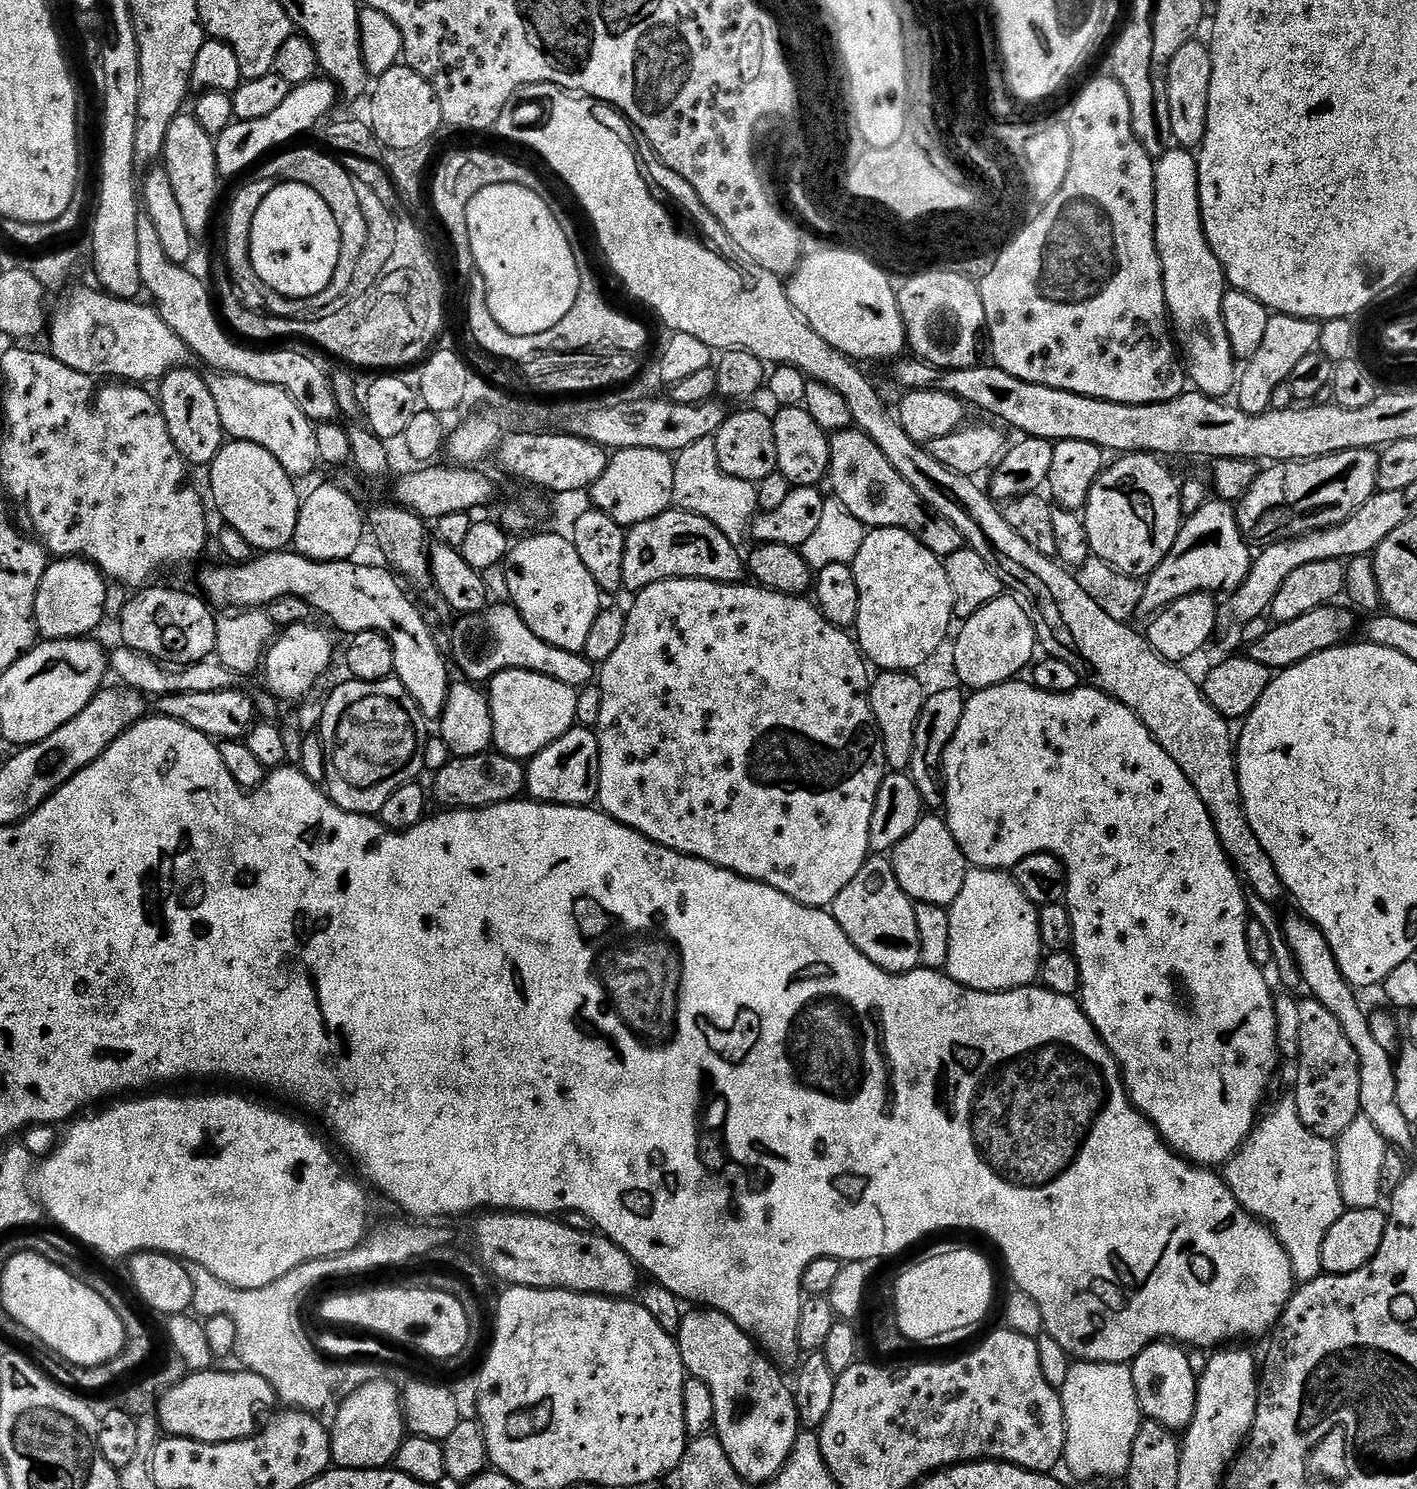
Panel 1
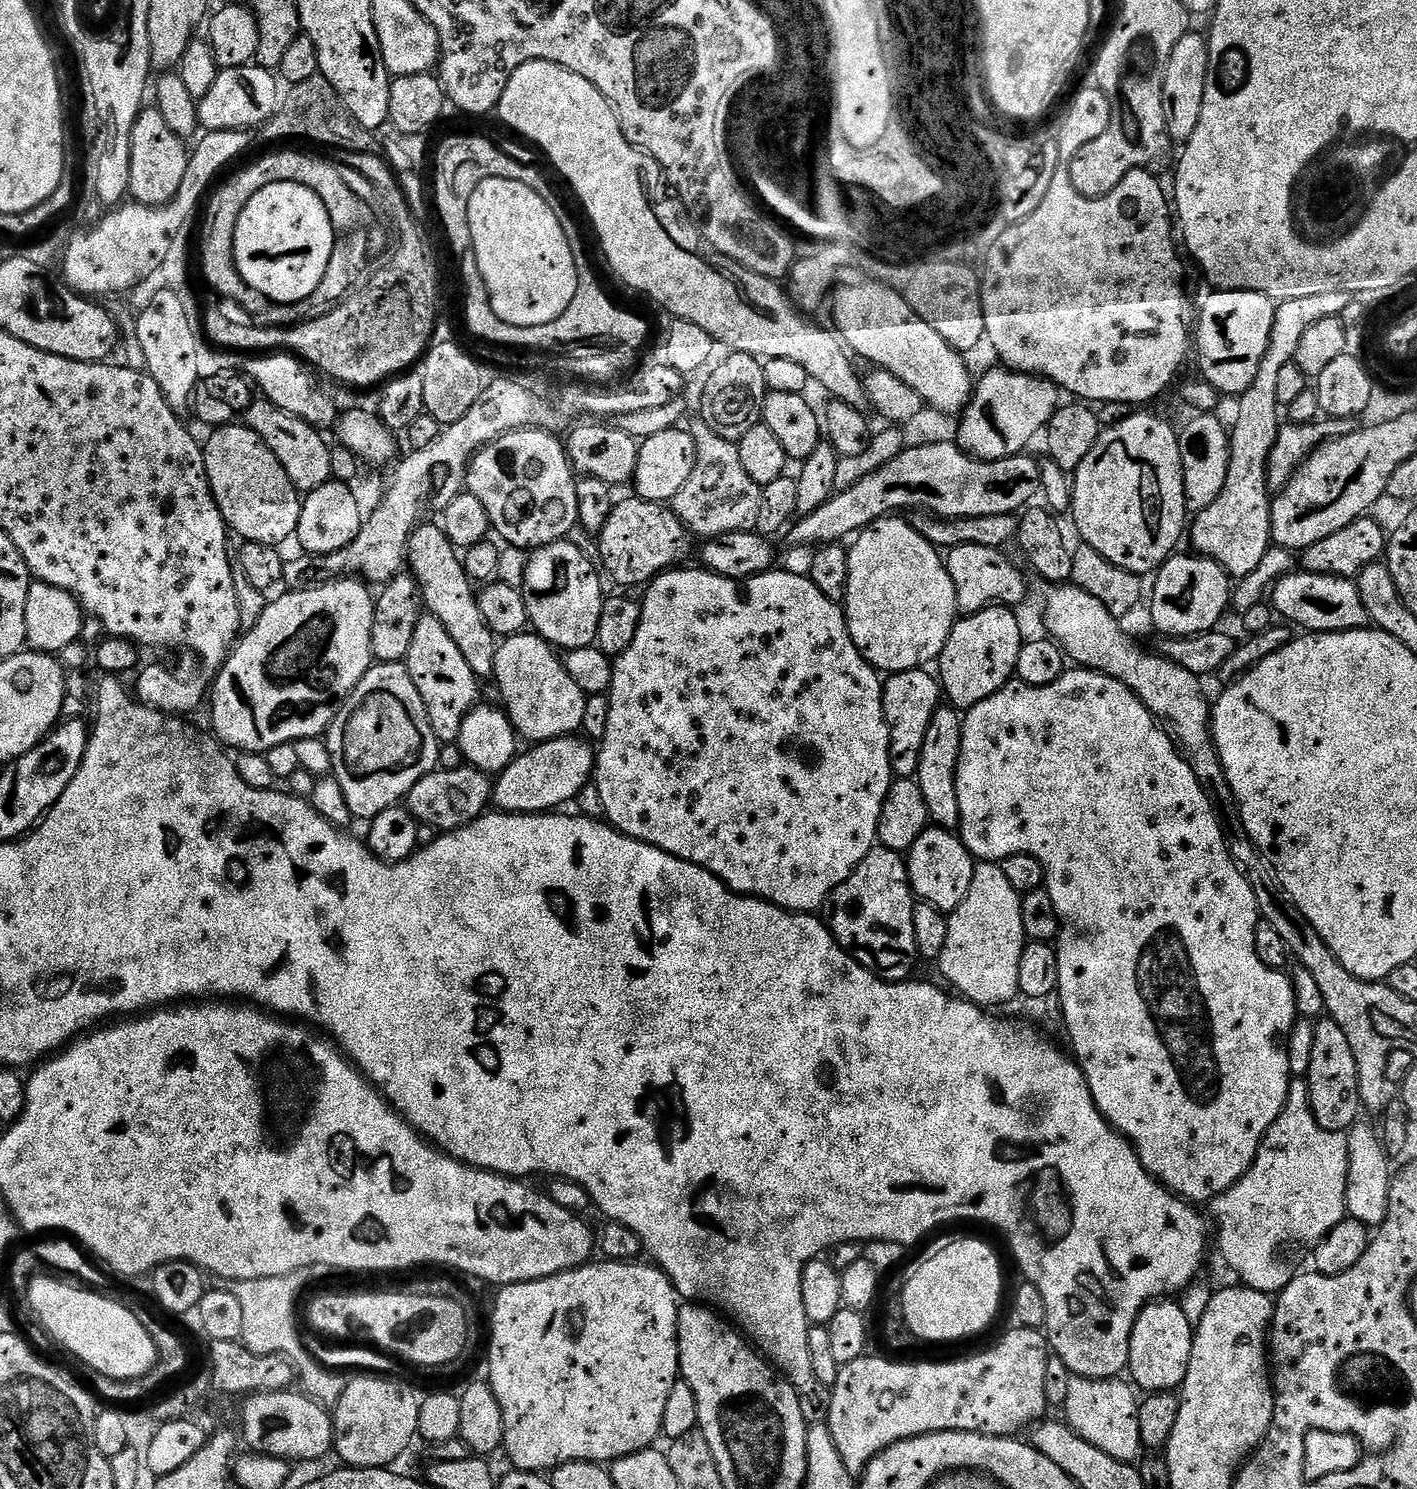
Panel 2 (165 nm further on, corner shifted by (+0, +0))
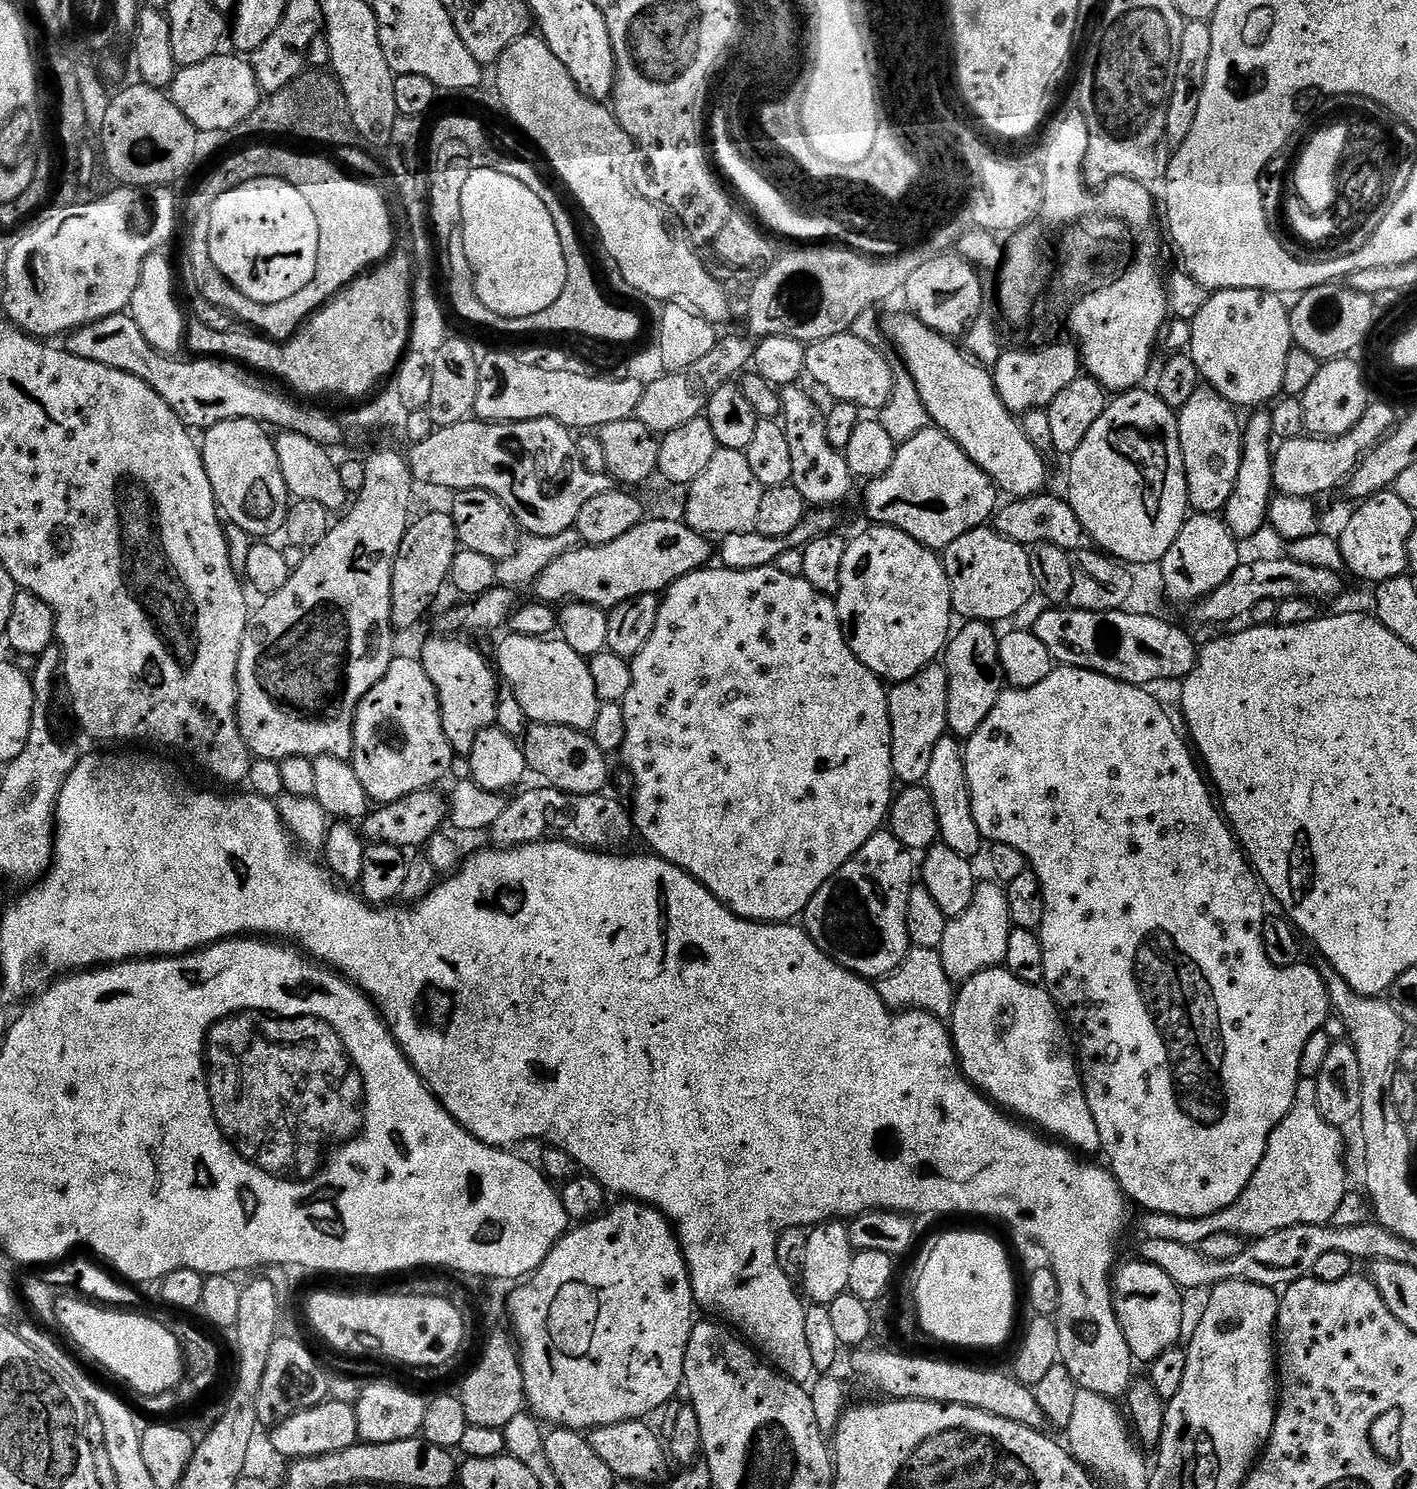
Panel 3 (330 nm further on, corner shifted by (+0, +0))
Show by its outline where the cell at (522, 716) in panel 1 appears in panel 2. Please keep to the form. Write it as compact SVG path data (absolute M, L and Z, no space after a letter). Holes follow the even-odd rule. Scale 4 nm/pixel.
M519 634L510 636L499 641L496 649L496 657L494 658L494 684L500 687L500 696L504 699L502 703L503 711L508 714L508 721L516 728L517 737L523 738L524 736L528 742L543 742L545 740L556 740L560 736L571 736L579 733L582 729L582 713L586 710L586 697L582 690L578 690L578 682L574 682L574 678L570 678L570 674L566 674L564 669L563 659L558 655L557 649L553 648L548 641L535 634Z

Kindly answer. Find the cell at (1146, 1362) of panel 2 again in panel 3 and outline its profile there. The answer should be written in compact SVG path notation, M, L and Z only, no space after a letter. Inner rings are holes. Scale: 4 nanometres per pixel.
M1141 1260L1123 1264L1113 1273L1115 1314L1122 1326L1122 1334L1126 1334L1133 1361L1151 1362L1181 1343L1180 1335L1184 1332L1183 1293L1157 1265Z

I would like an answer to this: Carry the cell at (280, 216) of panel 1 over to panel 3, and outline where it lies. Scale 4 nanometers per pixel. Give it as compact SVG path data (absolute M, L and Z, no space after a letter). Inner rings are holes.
M258 178L219 196L210 212L208 241L210 258L220 275L236 291L259 304L277 304L294 298L298 290L306 290L306 282L314 278L314 266L318 266L318 218L314 218L306 198L290 182L278 178Z

